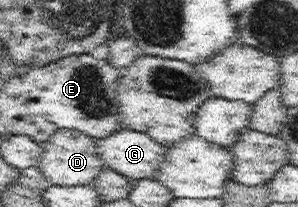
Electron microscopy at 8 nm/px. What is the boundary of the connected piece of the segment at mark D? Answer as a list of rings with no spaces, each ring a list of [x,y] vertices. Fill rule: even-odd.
[[[78,129],[58,130],[44,144],[41,160],[42,172],[53,186],[92,185],[106,169],[104,160],[98,153],[98,140]]]

